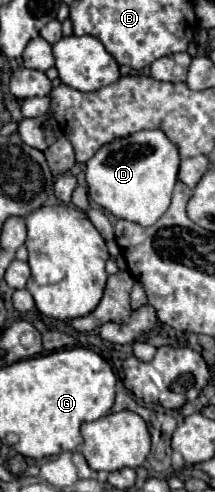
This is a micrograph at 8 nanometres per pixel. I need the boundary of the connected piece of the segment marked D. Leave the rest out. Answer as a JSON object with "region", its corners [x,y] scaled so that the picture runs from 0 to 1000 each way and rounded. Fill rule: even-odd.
{"region":[[[651,264],[484,293],[400,333],[409,398],[428,411],[567,447],[707,459],[791,419],[828,366],[837,313],[753,264]]]}

